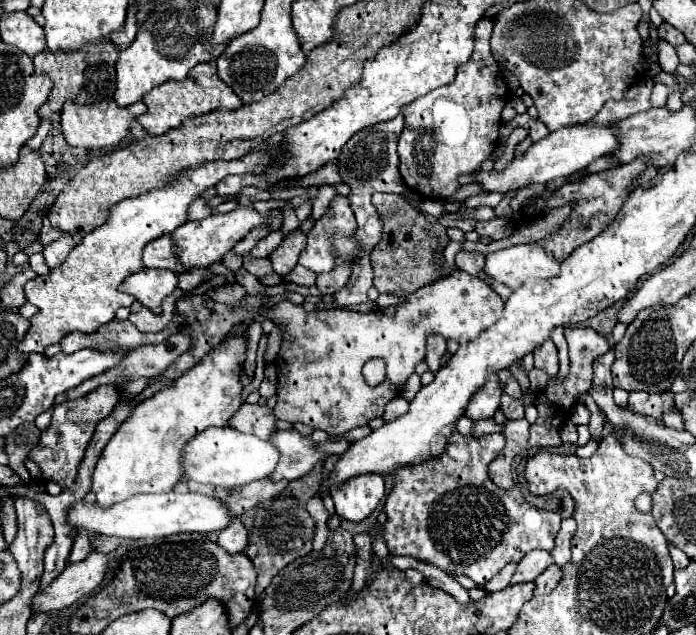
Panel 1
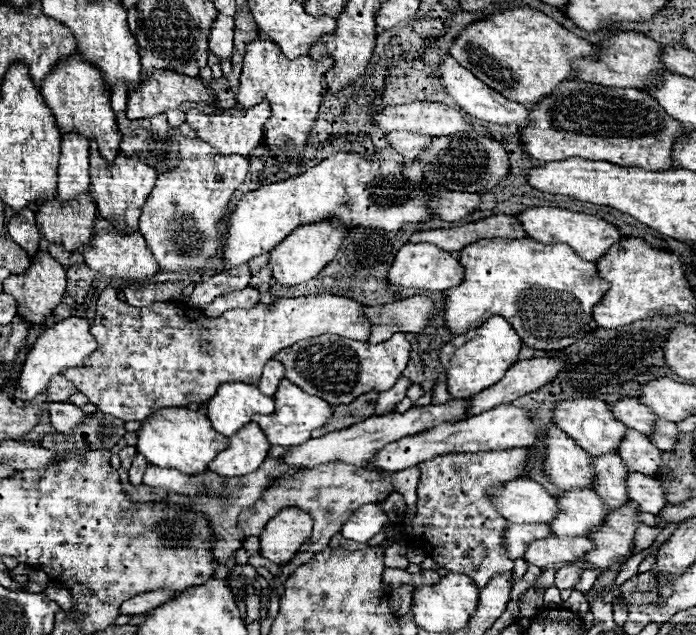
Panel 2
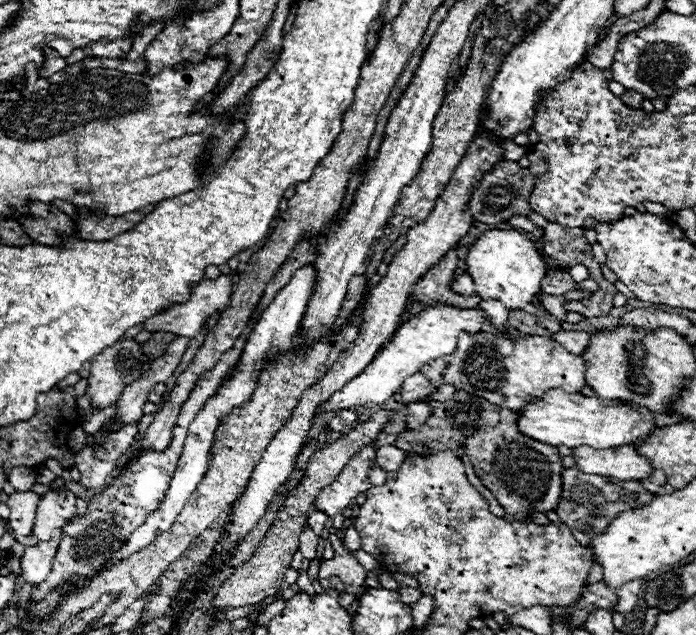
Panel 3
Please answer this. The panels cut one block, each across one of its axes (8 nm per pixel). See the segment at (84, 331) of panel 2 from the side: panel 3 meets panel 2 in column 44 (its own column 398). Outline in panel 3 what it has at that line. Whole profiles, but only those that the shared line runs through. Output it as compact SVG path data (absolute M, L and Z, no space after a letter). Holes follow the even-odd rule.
M436 304L432 308L426 308L418 312L414 318L404 322L390 342L378 352L378 356L372 360L368 368L364 368L362 374L354 376L342 390L334 392L326 402L318 406L320 412L338 412L338 410L348 410L356 406L366 406L368 402L372 404L382 404L390 396L394 396L406 376L412 376L420 370L420 364L426 360L436 360L440 356L452 354L456 348L456 338L460 332L480 332L482 326L488 322L486 312L478 308L454 308L454 306L444 306Z

